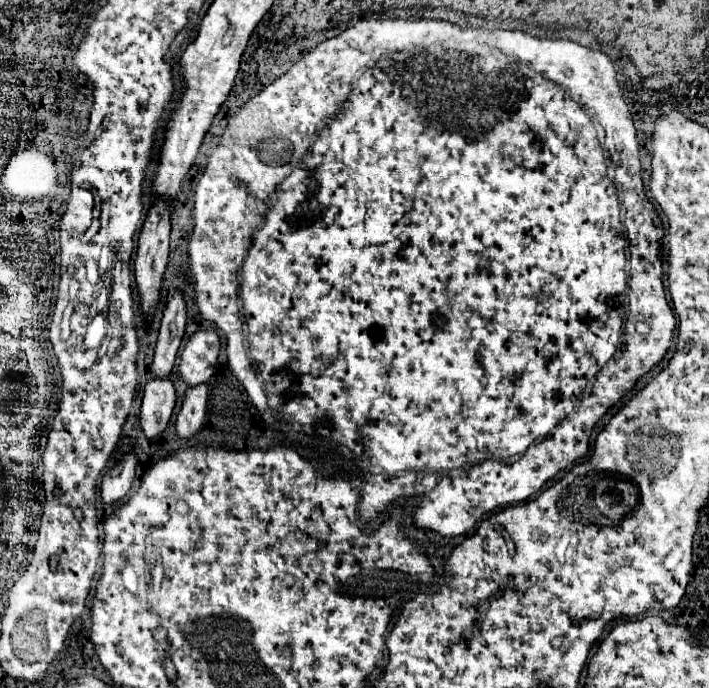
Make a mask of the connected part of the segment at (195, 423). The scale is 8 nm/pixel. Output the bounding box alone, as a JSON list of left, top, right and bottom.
[176,384,208,440]

